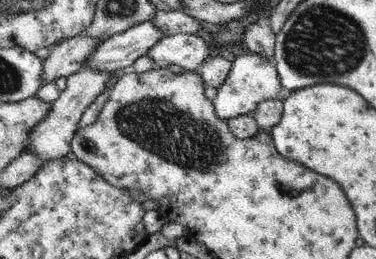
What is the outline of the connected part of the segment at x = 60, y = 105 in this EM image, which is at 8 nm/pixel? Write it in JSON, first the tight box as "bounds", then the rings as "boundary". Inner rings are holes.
{"bounds":[25,68,110,161],"boundary":[[[90,68],[81,69],[79,73],[72,74],[67,81],[66,90],[61,92],[60,98],[51,103],[51,111],[31,130],[27,138],[25,152],[33,153],[44,161],[62,159],[70,156],[71,141],[77,132],[78,124],[86,109],[96,100],[97,96],[104,92],[110,73],[92,71]]]}

